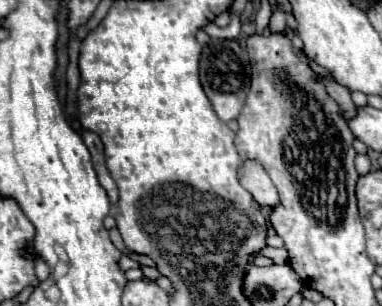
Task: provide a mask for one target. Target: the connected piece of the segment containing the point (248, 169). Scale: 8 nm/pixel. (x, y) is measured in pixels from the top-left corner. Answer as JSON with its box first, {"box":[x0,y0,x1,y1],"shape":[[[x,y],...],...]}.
{"box":[239,160,279,208],"shape":[[[251,160],[243,162],[243,168],[239,170],[241,176],[241,184],[253,194],[253,198],[267,208],[275,208],[279,206],[279,196],[277,196],[277,188],[273,186],[271,178],[267,176],[267,172],[263,170],[261,164],[255,164]]]}

